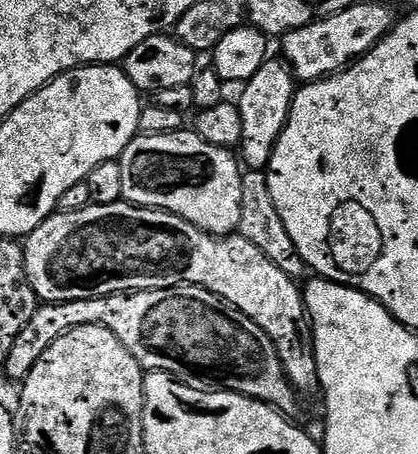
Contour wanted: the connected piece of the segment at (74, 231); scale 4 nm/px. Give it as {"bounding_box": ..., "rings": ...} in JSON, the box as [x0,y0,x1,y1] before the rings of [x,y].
{"bounding_box":[23,200,321,395],"rings":[[[122,200],[102,206],[90,204],[79,212],[54,212],[24,239],[23,245],[29,283],[42,303],[95,300],[109,298],[112,294],[135,294],[138,290],[201,286],[243,312],[243,316],[255,320],[255,324],[259,324],[259,328],[271,336],[294,391],[302,395],[318,393],[321,381],[313,343],[313,324],[305,309],[302,287],[287,272],[280,271],[267,256],[263,256],[263,252],[255,248],[251,241],[242,238],[240,233],[214,237],[171,212],[150,210],[148,206],[132,206]]]}

